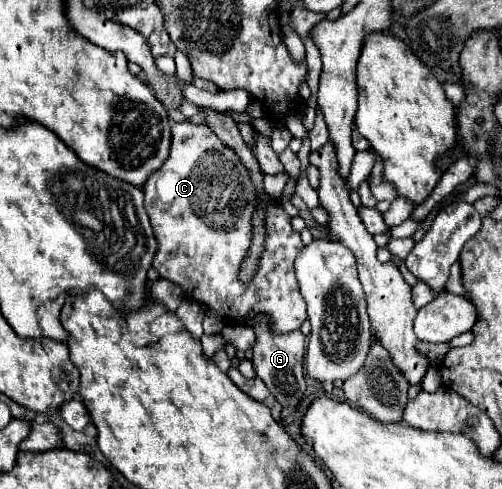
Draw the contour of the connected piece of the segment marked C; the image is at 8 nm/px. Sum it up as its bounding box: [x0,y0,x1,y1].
[144,121,308,333]

